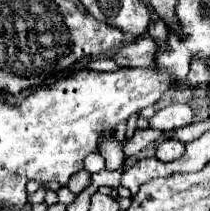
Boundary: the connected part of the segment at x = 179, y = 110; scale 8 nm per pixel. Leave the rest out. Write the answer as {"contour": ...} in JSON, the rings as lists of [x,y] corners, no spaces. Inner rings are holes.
{"contour":[[[170,104],[162,110],[158,110],[150,118],[150,128],[174,130],[174,128],[192,124],[192,118],[194,118],[194,108],[190,104]]]}

